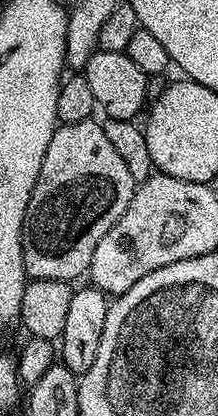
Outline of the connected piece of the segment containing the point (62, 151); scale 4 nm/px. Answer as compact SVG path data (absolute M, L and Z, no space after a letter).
M90 118L56 126L53 141L49 141L23 222L23 264L31 279L75 281L78 275L86 276L93 261L93 249L97 249L101 237L105 237L105 233L109 233L109 229L113 229L116 221L123 216L133 197L137 186L133 173L129 173L125 161L121 161L109 137L105 137L103 123L95 122L94 118Z

